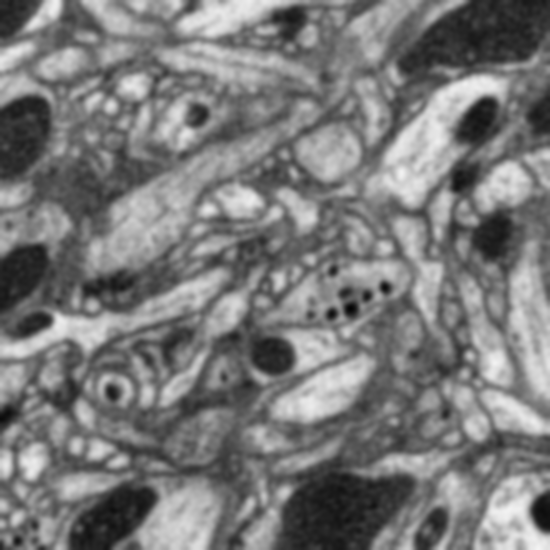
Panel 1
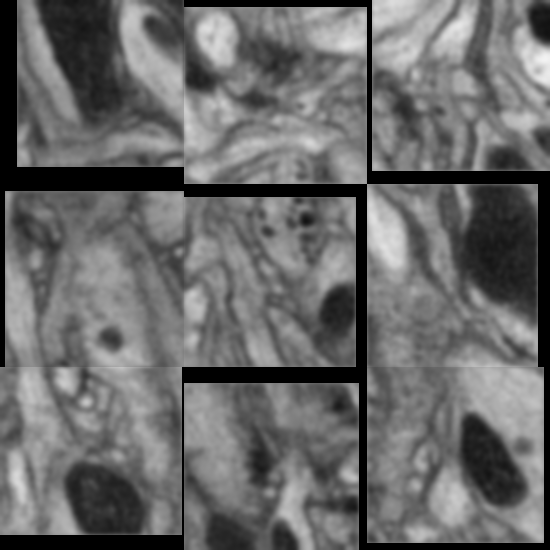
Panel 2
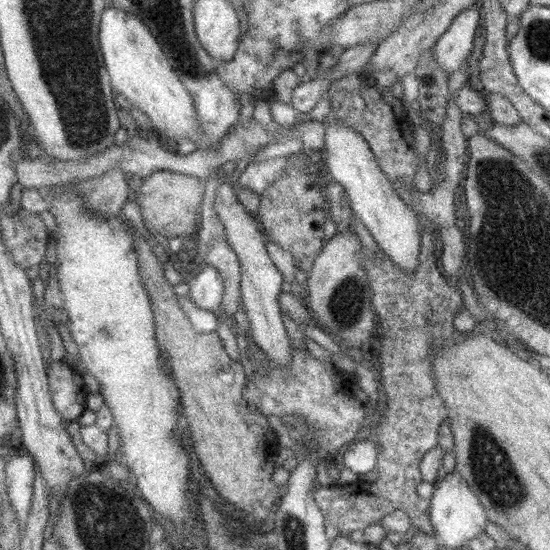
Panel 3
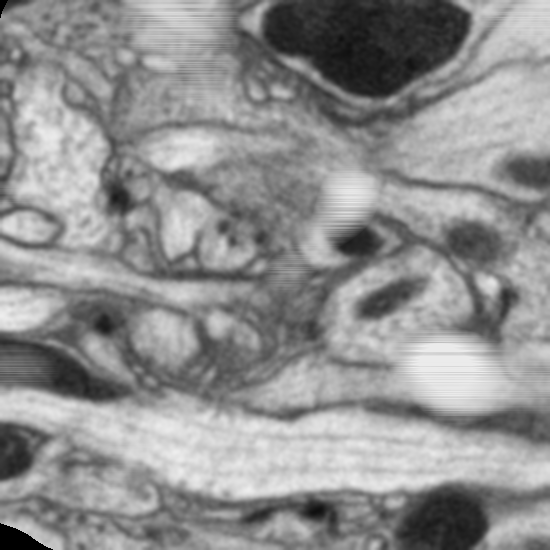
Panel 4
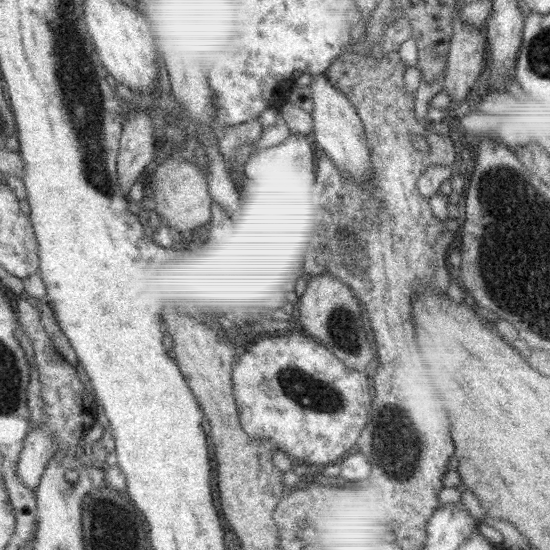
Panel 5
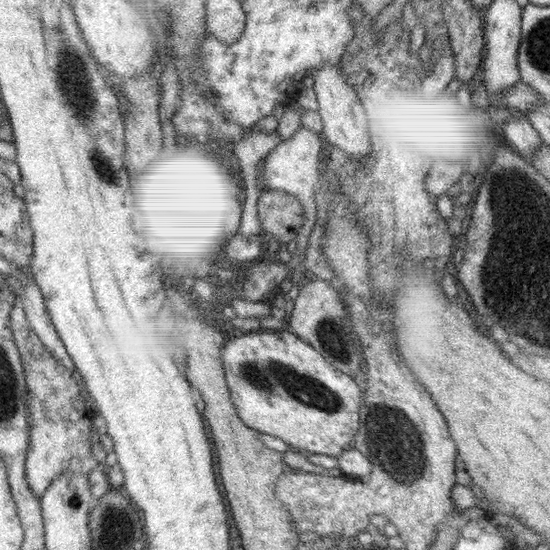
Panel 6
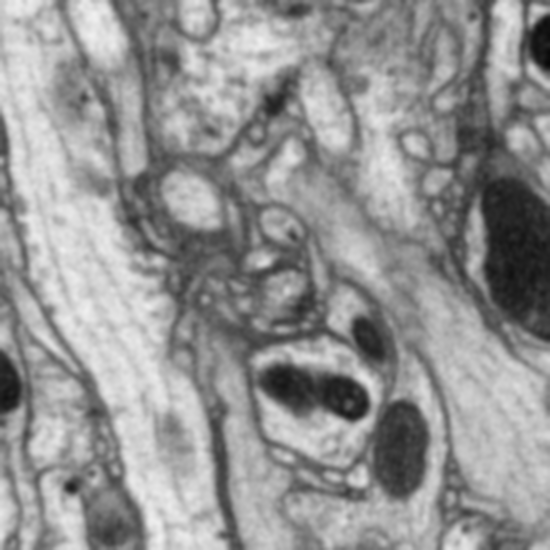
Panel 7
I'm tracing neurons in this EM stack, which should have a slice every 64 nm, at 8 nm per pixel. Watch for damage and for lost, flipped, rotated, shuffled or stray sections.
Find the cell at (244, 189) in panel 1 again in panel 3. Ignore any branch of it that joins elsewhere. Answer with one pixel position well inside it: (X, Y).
(206, 291)

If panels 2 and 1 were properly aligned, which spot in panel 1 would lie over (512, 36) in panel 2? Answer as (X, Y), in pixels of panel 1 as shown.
(530, 475)

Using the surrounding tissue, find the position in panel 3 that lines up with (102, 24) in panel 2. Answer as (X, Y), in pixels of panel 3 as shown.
(86, 40)

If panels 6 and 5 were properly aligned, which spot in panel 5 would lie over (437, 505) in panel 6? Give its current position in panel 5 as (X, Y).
(432, 511)

